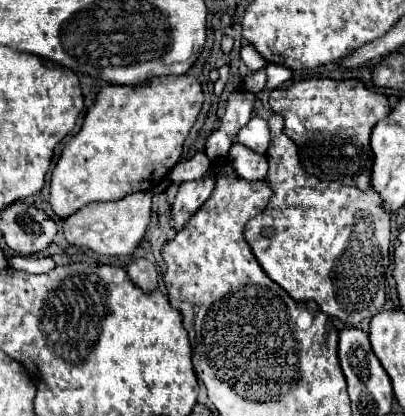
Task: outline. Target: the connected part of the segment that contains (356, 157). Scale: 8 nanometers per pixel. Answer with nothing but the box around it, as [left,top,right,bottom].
[269,78,389,190]

